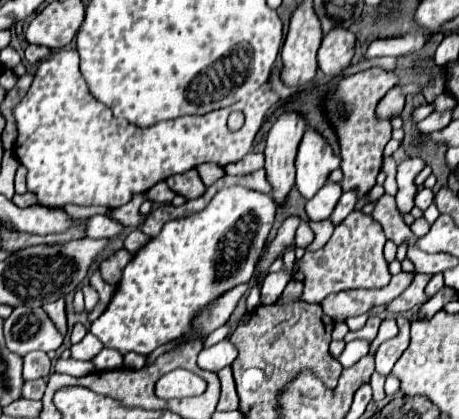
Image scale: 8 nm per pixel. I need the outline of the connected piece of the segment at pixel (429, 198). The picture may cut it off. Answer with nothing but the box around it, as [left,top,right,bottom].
[415,189,433,211]

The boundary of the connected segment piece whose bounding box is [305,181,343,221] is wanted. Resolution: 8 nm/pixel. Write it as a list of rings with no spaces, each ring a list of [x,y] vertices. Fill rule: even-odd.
[[[327,183],[311,201],[305,203],[305,213],[311,221],[325,221],[333,213],[339,197],[341,197],[341,185],[339,183]]]

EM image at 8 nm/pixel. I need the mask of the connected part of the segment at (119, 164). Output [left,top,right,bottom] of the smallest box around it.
[13,49,279,209]

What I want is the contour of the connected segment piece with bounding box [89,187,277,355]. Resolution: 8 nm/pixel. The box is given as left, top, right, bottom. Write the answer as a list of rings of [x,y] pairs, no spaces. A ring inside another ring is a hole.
[[[225,187],[217,191],[217,195],[203,211],[187,215],[183,219],[167,221],[159,235],[145,243],[139,253],[133,255],[133,259],[127,263],[111,303],[89,331],[105,347],[117,349],[121,355],[129,351],[149,355],[157,347],[191,333],[195,317],[199,317],[217,297],[241,283],[251,281],[255,265],[271,233],[275,211],[277,207],[269,195],[255,193],[247,187]]]

